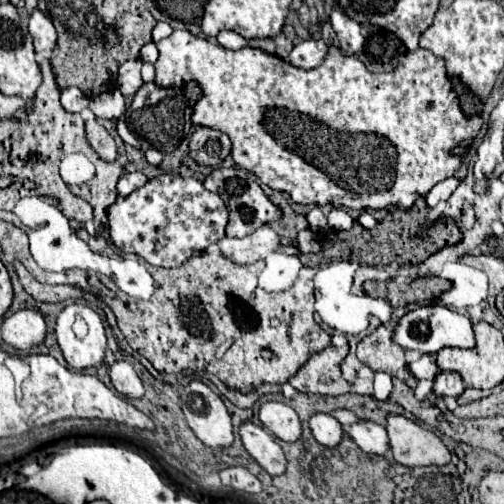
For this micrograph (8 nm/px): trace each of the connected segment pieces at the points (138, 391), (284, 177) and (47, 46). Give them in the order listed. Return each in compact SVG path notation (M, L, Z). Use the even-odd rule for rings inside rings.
M115 361L111 367L109 367L109 377L111 377L111 383L113 387L129 397L129 399L139 399L143 397L145 389L143 389L143 383L139 379L139 375L135 373L135 369L127 363L127 361Z
M187 29L173 31L167 39L157 43L157 49L159 49L159 57L155 61L155 83L157 83L157 87L165 87L165 89L167 87L183 87L185 83L195 81L201 87L203 93L193 107L193 115L191 115L193 125L211 127L211 129L227 133L231 143L233 143L231 157L235 159L235 163L239 167L257 175L257 179L261 183L269 185L271 189L287 191L295 203L303 203L303 205L323 207L323 205L331 203L333 207L349 207L349 209L385 209L387 205L395 205L395 207L401 207L401 209L411 209L413 203L415 203L415 195L421 195L421 197L427 195L429 189L435 183L447 179L449 175L453 175L461 167L463 157L453 155L451 149L461 147L461 145L469 147L473 143L473 139L479 135L481 125L483 125L481 115L465 115L461 111L459 97L451 87L449 75L445 73L445 61L441 57L435 57L431 51L425 51L425 49L415 49L415 51L409 51L407 55L401 55L399 67L395 67L389 73L371 73L371 71L365 69L365 65L357 57L343 55L341 49L337 49L337 47L329 49L329 55L325 57L325 61L319 67L315 67L311 71L305 71L305 69L297 69L291 63L283 61L281 57L269 55L261 49L253 49L253 47L245 47L245 49L239 49L239 51L225 49L215 41L209 41L205 37L195 37Z
M35 9L35 13L29 19L29 33L35 41L35 51L51 51L57 45L57 31L49 17L45 17L41 11Z

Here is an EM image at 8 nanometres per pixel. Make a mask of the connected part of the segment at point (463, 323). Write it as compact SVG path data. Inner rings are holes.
M427 305L405 313L395 325L391 339L403 349L411 349L419 353L437 353L443 347L469 349L473 347L473 325L465 315L459 315L453 309L447 309L443 305Z

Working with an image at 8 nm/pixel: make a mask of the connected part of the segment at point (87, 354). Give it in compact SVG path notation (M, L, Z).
M83 303L67 305L67 307L59 313L59 317L57 317L55 335L57 335L57 343L59 343L61 351L63 351L63 357L65 357L67 365L69 365L71 369L99 367L99 365L103 363L105 349L107 349L107 338L99 315L97 315L91 307L87 307L87 305L83 305Z

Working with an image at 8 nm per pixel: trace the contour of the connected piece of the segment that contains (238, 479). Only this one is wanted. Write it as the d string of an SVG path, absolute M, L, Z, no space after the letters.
M227 467L227 469L221 469L219 477L221 477L221 483L225 487L237 489L237 491L259 493L263 489L261 481L255 475L251 475L245 467Z

